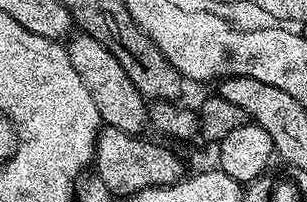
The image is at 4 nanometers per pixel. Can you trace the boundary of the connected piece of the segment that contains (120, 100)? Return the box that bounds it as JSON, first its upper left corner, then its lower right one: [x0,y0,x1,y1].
[67,33,149,135]

